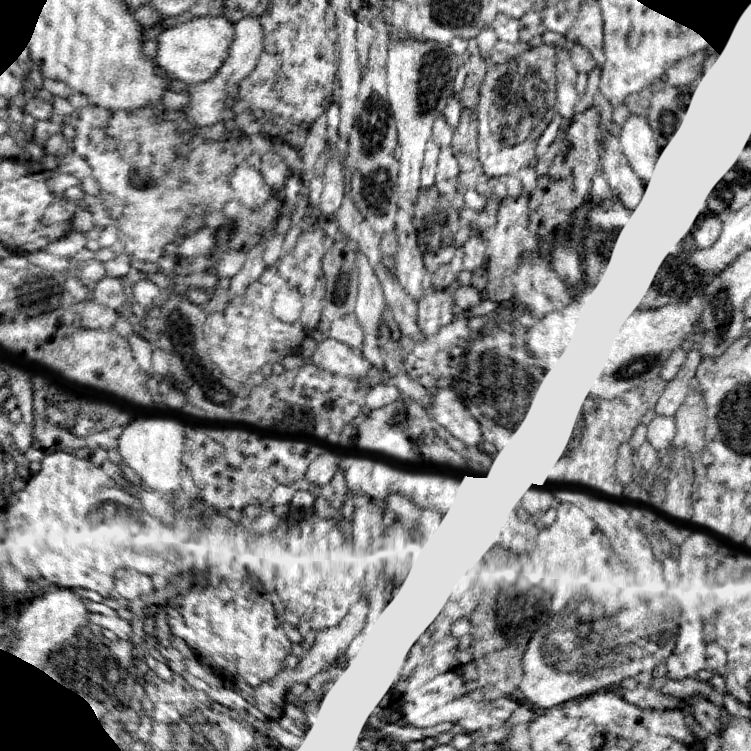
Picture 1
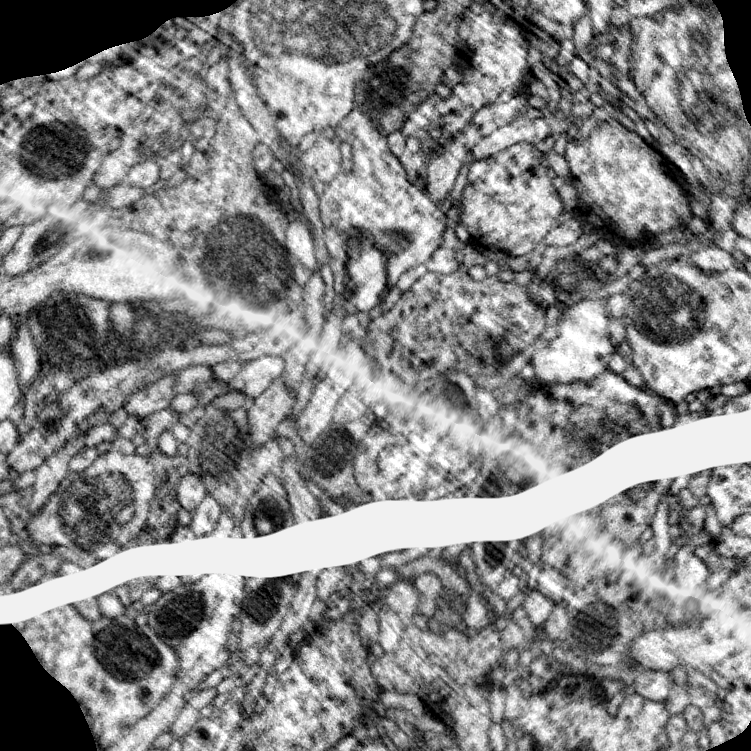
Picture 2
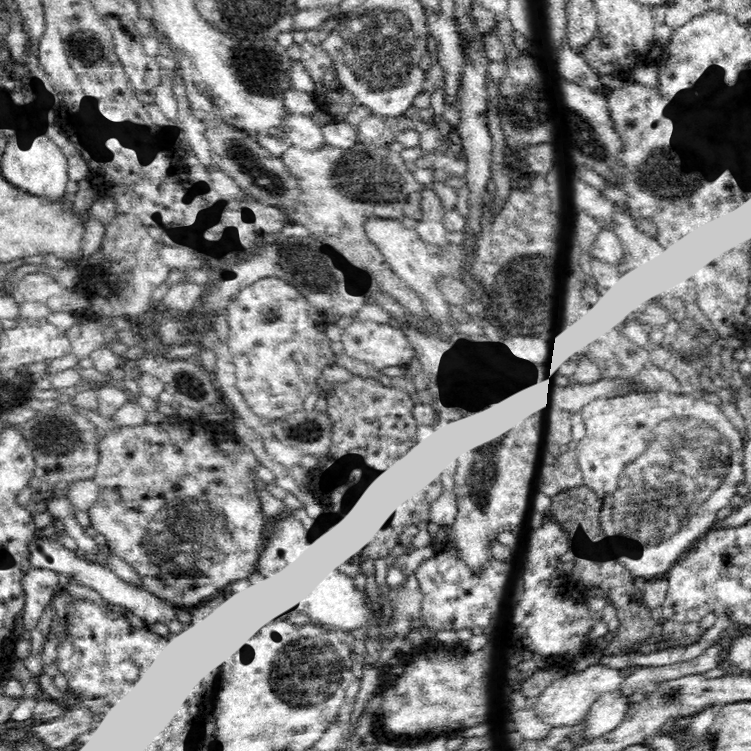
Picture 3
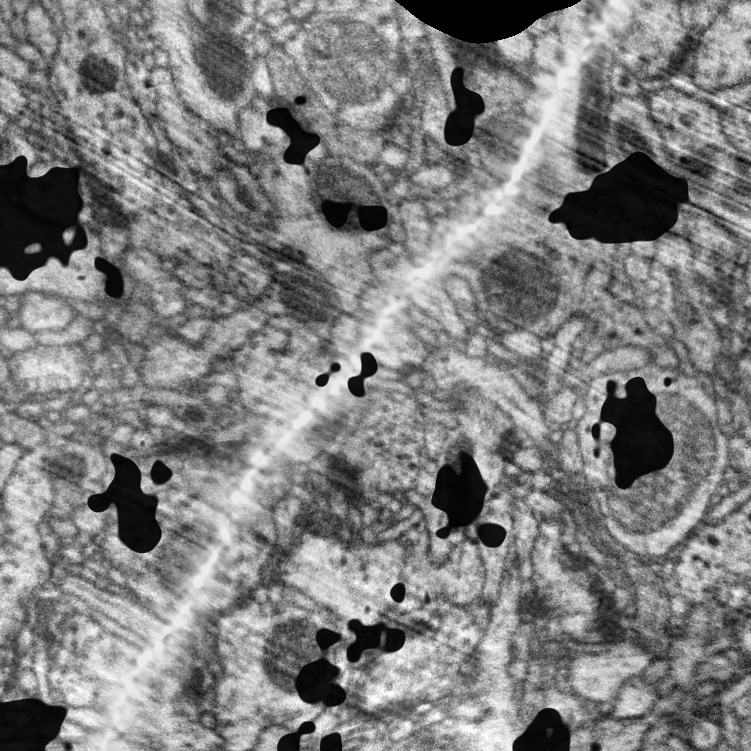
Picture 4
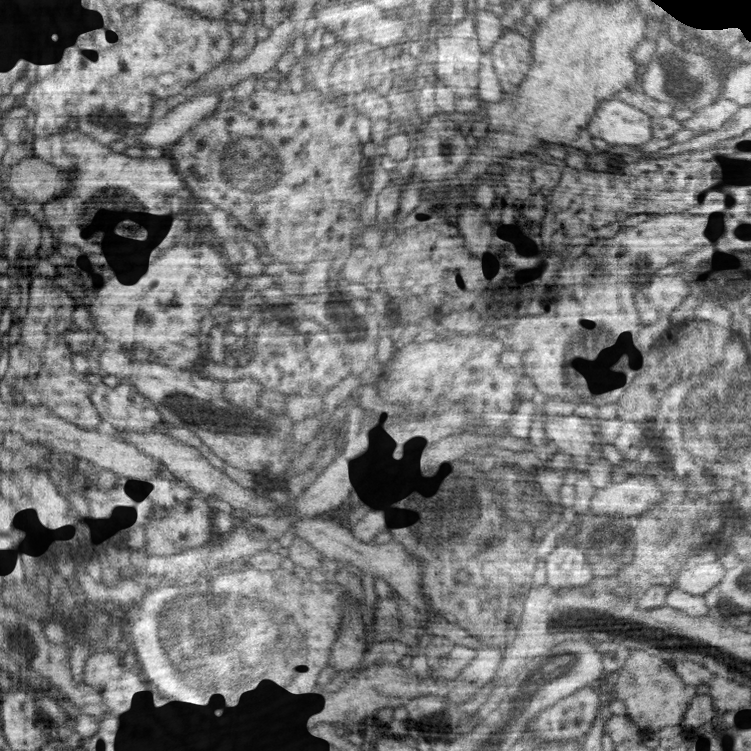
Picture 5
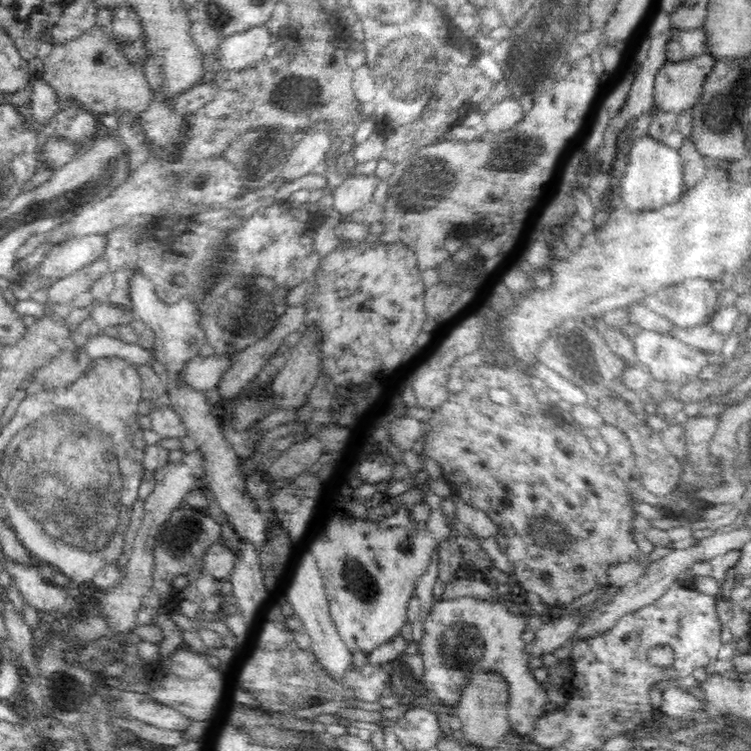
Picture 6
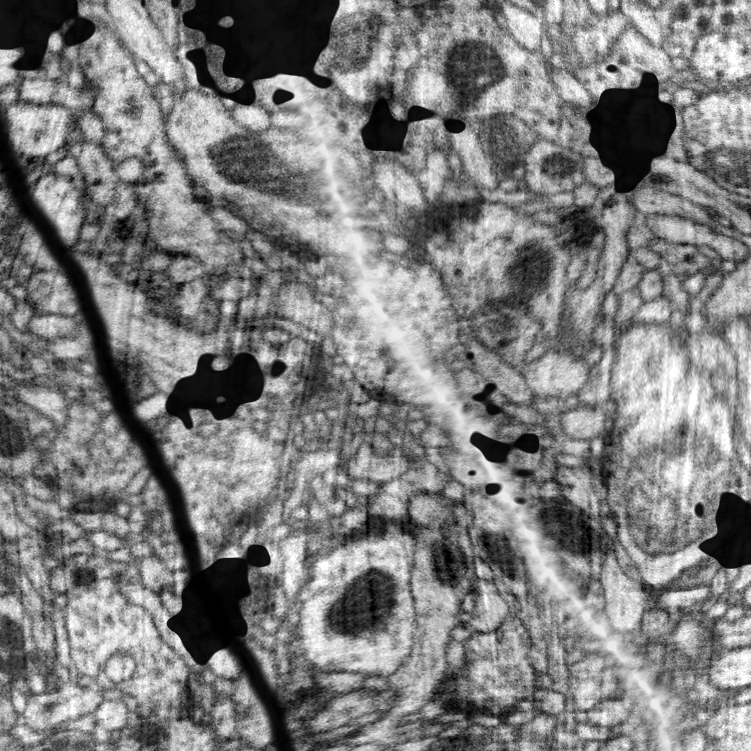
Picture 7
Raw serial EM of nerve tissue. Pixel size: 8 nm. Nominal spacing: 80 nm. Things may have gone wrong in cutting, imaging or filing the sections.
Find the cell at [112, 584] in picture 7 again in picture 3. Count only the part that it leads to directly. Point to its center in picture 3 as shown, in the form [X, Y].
[121, 678]

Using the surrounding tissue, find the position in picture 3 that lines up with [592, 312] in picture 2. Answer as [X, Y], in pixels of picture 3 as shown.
[337, 611]

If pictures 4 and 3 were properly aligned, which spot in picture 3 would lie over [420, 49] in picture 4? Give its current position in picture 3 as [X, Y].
[444, 29]

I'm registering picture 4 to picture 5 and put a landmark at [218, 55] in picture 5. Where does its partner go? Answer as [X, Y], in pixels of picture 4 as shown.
[81, 610]

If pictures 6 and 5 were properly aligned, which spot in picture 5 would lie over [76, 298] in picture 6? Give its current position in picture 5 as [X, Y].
[421, 669]

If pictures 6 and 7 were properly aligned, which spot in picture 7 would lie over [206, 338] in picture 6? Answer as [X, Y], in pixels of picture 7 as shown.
[541, 342]

